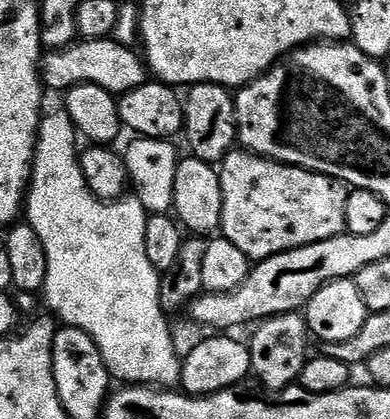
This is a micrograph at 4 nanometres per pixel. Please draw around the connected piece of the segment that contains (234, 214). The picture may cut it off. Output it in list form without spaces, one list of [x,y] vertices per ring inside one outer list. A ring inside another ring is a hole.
[[[243,148],[231,150],[219,163],[218,173],[222,184],[222,236],[253,263],[284,250],[330,240],[346,231],[349,187],[337,178],[288,166]]]

